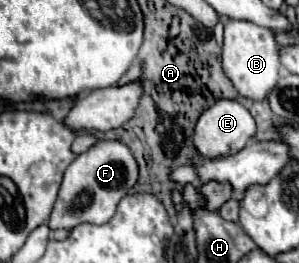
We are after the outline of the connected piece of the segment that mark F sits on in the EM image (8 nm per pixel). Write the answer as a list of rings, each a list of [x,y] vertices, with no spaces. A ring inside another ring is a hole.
[[[98,141],[92,149],[78,155],[64,173],[64,181],[54,203],[54,209],[48,219],[48,227],[56,229],[74,229],[82,223],[102,225],[112,219],[116,213],[118,201],[132,189],[138,179],[138,163],[126,145],[120,141]]]

